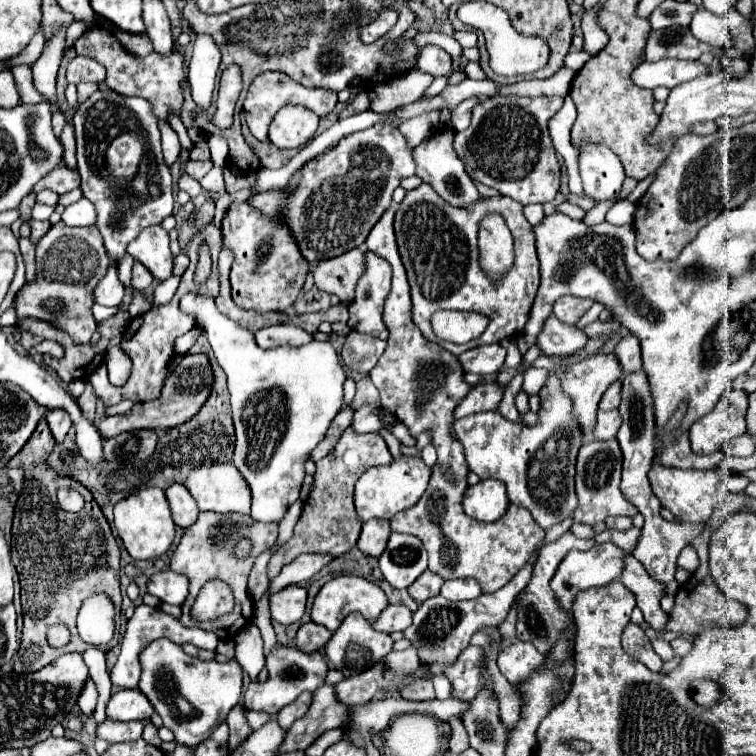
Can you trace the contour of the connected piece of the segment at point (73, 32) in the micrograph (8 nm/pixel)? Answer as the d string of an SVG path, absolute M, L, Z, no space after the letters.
M75 20L69 28L67 28L67 46L65 48L71 48L73 46L73 40L77 40L81 36L81 32L85 32L85 22L83 20Z

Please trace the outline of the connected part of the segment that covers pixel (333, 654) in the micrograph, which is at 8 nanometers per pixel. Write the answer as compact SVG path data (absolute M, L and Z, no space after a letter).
M349 614L343 624L337 628L337 632L331 636L331 640L325 646L327 658L333 662L333 666L343 672L343 676L353 676L363 672L365 668L371 668L375 662L379 662L393 646L393 640L385 632L377 632L361 614Z

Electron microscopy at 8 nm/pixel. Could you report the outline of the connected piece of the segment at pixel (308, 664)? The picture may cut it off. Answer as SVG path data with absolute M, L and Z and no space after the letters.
M277 644L273 648L273 652L267 656L267 670L269 670L269 680L265 684L249 684L243 694L243 702L245 702L245 708L249 708L249 710L277 714L283 706L291 704L301 692L305 692L305 690L313 692L315 688L319 688L323 684L327 664L325 664L325 658L321 656L321 652L305 654L305 652L297 650L293 644L289 644L289 646Z

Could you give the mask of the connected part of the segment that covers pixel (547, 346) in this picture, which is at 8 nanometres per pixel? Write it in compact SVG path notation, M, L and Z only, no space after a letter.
M549 316L543 324L541 336L537 338L537 344L545 356L555 354L575 354L579 348L585 348L587 334L581 332L575 326L559 322L555 316Z

